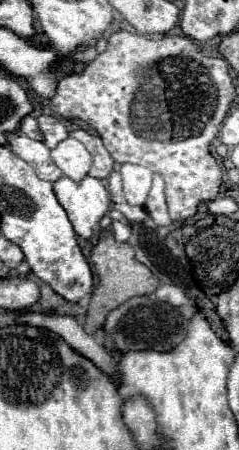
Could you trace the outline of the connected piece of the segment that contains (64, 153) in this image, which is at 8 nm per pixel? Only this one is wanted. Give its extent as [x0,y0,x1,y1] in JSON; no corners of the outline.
[51,136,93,182]

